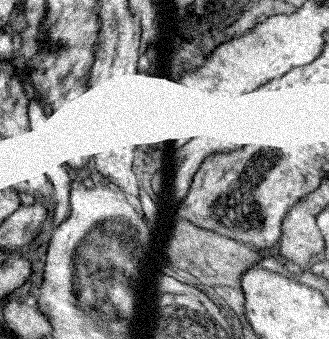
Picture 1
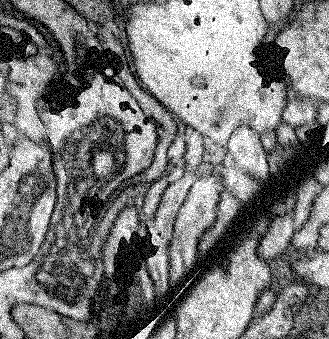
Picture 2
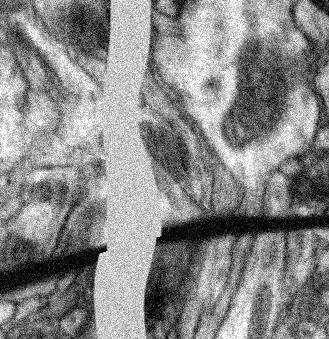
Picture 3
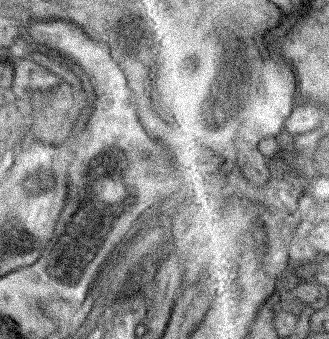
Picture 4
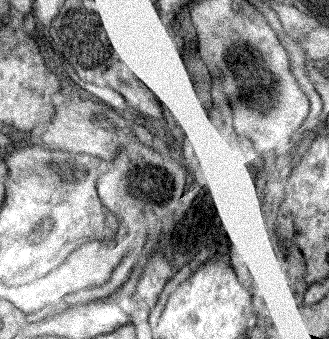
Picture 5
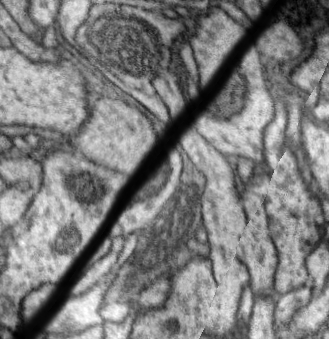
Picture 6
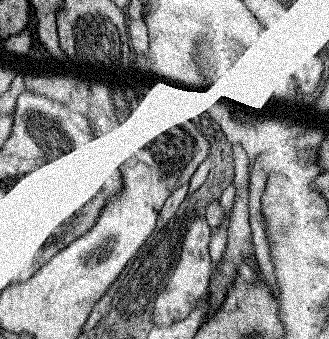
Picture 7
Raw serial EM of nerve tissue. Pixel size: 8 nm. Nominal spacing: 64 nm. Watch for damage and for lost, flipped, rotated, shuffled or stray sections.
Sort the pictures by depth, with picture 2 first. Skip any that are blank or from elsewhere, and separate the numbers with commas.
2, 4, 3, 7, 1, 6, 5

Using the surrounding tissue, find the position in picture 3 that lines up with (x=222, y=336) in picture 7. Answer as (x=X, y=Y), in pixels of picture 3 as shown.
(x=236, y=331)

